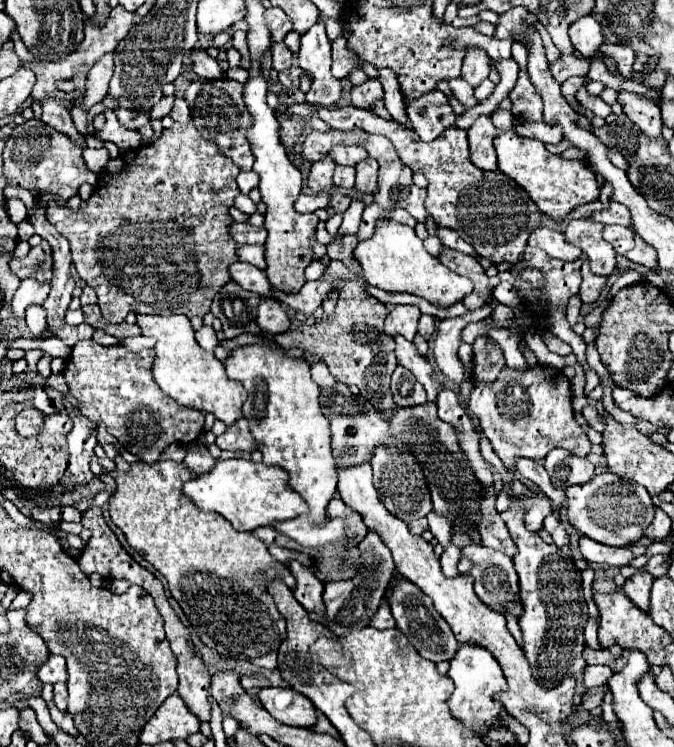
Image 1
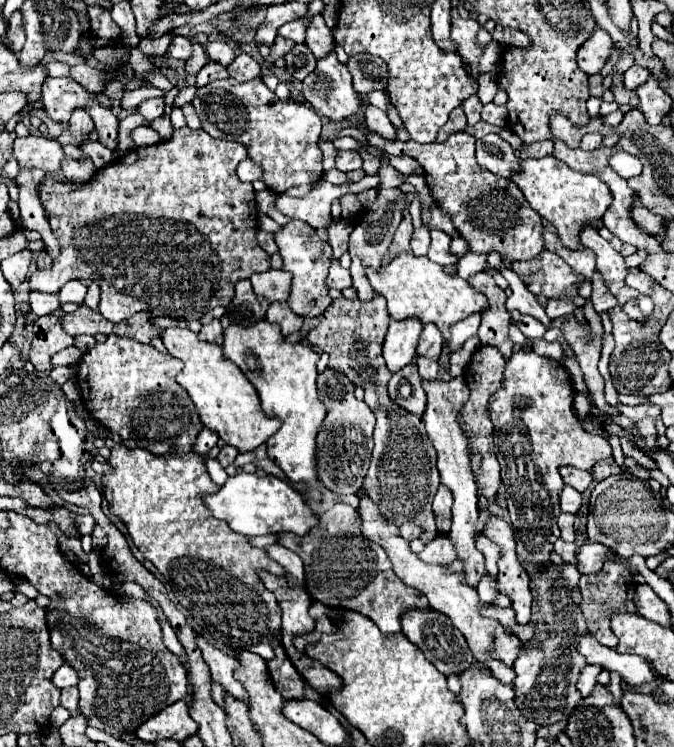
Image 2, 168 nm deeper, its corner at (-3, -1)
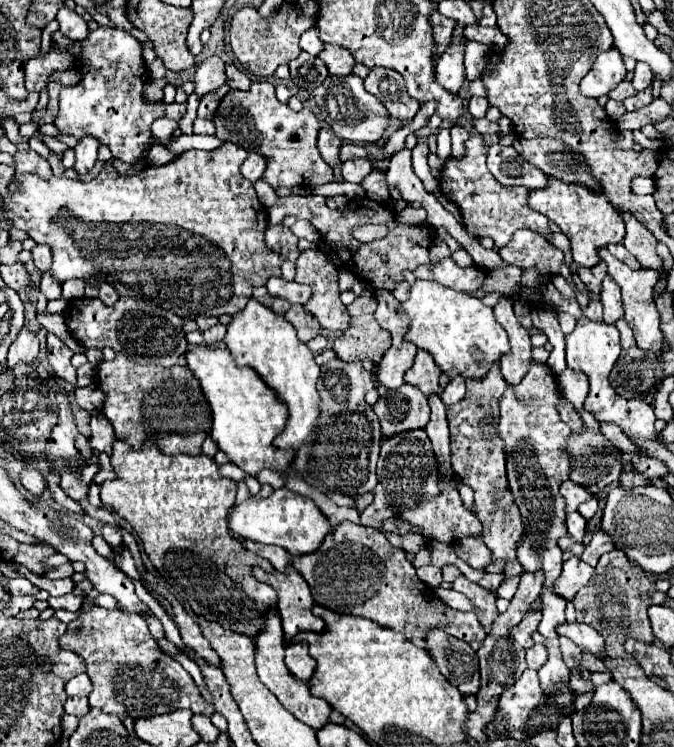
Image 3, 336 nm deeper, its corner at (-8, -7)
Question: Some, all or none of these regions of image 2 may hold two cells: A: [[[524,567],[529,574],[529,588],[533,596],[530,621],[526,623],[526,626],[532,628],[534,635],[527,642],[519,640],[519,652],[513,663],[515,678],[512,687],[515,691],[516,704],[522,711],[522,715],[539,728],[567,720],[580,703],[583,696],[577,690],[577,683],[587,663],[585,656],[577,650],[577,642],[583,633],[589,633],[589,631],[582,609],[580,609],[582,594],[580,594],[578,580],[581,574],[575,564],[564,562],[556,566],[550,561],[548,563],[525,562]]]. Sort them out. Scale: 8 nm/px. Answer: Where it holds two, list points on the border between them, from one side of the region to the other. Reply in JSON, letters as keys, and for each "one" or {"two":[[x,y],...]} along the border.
{"A":"one"}

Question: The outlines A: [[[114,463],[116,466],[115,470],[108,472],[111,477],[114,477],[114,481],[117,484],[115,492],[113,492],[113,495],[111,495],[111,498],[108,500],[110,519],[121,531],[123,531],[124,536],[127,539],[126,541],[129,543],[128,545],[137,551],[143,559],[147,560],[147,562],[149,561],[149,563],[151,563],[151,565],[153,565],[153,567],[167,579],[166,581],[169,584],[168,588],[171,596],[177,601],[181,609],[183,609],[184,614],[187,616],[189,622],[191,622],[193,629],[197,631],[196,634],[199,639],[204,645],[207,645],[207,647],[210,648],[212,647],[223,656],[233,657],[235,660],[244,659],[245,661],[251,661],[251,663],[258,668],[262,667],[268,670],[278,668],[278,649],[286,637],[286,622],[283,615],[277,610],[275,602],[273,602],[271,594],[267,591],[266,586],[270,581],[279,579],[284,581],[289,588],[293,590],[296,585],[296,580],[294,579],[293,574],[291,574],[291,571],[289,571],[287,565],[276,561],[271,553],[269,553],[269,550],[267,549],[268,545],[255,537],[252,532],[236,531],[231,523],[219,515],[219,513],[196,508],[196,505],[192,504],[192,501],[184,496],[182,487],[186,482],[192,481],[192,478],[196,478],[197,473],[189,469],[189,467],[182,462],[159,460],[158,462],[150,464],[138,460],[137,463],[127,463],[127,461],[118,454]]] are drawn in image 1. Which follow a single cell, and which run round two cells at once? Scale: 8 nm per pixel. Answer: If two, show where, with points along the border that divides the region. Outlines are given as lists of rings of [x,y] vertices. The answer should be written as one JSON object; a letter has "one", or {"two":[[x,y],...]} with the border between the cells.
{"A":"one"}

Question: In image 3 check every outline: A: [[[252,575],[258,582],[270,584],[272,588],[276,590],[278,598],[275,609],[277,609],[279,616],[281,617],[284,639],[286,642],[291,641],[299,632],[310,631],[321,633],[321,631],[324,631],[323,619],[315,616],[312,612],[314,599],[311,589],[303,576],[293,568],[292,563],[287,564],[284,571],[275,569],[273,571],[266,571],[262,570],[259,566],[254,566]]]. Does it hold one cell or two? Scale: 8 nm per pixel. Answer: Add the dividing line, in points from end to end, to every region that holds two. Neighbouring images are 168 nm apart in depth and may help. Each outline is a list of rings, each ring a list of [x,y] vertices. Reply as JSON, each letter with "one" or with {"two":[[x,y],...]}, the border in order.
{"A":"one"}

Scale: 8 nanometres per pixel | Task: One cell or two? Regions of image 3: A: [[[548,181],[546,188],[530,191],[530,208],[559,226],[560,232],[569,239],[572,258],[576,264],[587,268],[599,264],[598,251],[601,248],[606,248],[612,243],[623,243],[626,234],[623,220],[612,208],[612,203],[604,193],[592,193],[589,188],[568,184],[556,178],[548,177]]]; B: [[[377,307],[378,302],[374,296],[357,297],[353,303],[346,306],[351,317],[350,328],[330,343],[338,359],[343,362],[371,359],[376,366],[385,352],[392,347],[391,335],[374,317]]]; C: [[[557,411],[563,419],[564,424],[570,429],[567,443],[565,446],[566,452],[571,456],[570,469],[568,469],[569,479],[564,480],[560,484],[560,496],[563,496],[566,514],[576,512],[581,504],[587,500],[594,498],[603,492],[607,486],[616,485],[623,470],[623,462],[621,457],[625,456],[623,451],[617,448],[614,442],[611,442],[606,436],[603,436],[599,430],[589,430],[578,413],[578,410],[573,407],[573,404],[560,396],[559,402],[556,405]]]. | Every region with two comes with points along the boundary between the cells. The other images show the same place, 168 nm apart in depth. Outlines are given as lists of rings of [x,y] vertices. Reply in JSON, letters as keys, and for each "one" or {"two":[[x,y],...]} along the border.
{"A":"one","B":"one","C":{"two":[[569,479],[584,487],[594,496]]}}

